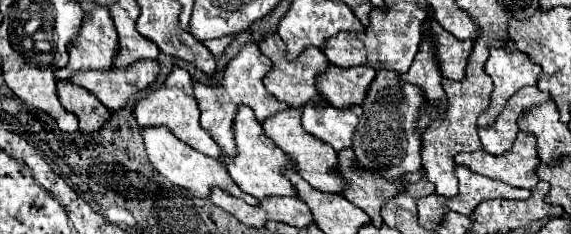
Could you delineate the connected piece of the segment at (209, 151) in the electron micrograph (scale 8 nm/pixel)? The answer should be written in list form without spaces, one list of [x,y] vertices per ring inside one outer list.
[[[173,67],[171,73],[167,75],[167,79],[163,81],[163,85],[159,89],[147,93],[143,99],[139,99],[135,103],[133,111],[135,111],[137,123],[141,123],[141,125],[157,125],[157,123],[165,125],[173,131],[173,135],[177,135],[177,139],[181,139],[189,147],[193,147],[209,157],[215,157],[215,159],[221,155],[221,149],[217,147],[217,143],[199,125],[199,107],[195,103],[193,91],[191,91],[191,75],[185,69]]]

